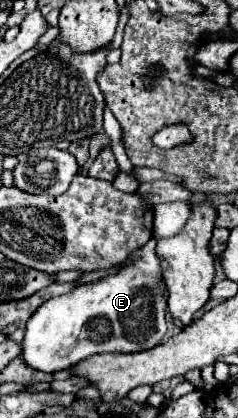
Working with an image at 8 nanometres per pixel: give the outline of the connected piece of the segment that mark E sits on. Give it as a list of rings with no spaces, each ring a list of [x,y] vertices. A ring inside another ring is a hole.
[[[149,240],[143,248],[137,248],[131,254],[127,264],[115,276],[107,276],[93,284],[83,284],[63,296],[47,300],[41,308],[37,308],[37,312],[33,312],[25,324],[25,338],[21,342],[21,356],[25,364],[39,372],[59,372],[75,366],[77,362],[93,354],[101,354],[101,352],[127,354],[127,352],[139,352],[157,346],[163,334],[167,332],[167,320],[165,320],[167,300],[159,292],[159,282],[163,282],[161,264],[155,254],[155,240]],[[137,262],[141,262],[139,268],[135,266]]]

